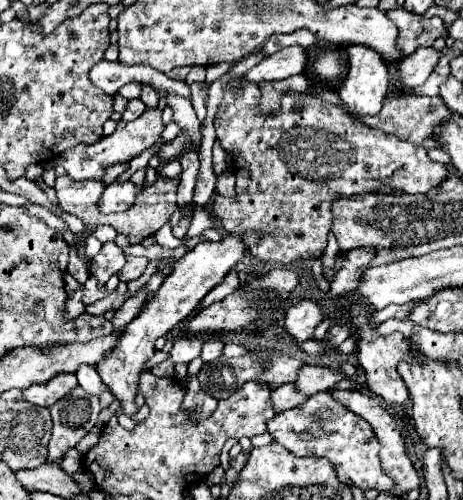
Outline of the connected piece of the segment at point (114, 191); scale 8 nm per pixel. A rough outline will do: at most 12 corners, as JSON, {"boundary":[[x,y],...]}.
{"boundary":[[132,182],[104,188],[98,210],[104,214],[128,210],[140,186]]}

